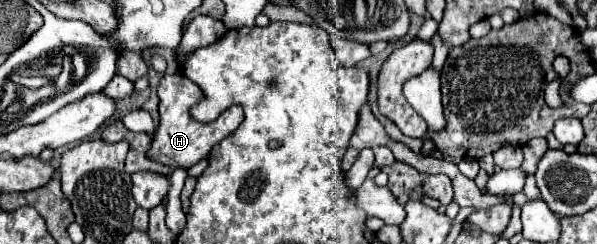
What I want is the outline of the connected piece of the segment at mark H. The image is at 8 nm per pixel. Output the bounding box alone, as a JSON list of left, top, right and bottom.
[148,73,242,167]

